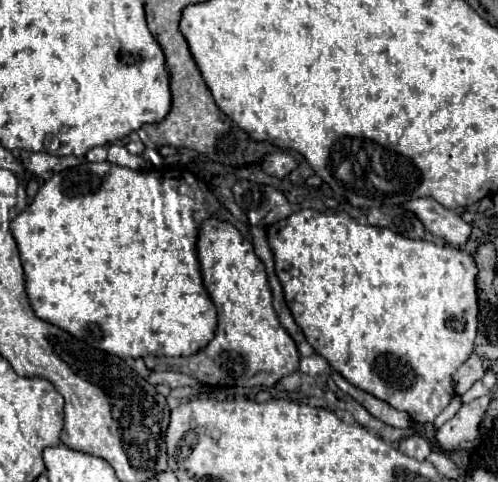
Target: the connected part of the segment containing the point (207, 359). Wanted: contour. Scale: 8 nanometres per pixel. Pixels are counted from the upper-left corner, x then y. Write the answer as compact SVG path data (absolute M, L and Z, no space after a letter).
M205 219L199 227L199 235L197 235L197 255L199 255L199 265L201 265L201 273L203 273L203 285L211 297L211 301L215 299L215 307L217 307L217 331L215 337L211 339L211 343L201 349L195 355L189 357L157 357L157 355L149 355L145 357L145 363L151 371L179 371L185 375L191 375L195 379L199 379L201 383L205 383L207 387L215 387L215 385L223 385L223 387L273 387L281 377L291 375L293 371L299 369L299 353L295 343L291 341L289 333L281 327L277 313L271 305L271 287L267 283L267 273L265 273L265 265L261 263L261 259L255 255L253 251L253 243L249 239L245 239L231 223L227 221L219 221L219 219Z

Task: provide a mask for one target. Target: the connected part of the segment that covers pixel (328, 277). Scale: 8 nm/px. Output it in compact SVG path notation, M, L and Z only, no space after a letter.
M301 209L293 215L289 215L285 221L277 221L271 227L267 227L267 241L275 257L275 273L279 277L279 283L285 293L287 307L303 331L307 343L327 359L327 363L339 371L349 383L355 387L375 395L377 399L387 401L395 409L407 411L409 417L417 423L433 423L435 417L449 405L449 401L455 395L453 389L453 373L459 369L459 365L473 353L473 341L477 335L477 265L473 257L457 247L451 245L437 245L423 239L407 239L403 235L391 233L389 229L373 227L373 225L359 225L355 219L347 213L319 213L313 209Z

